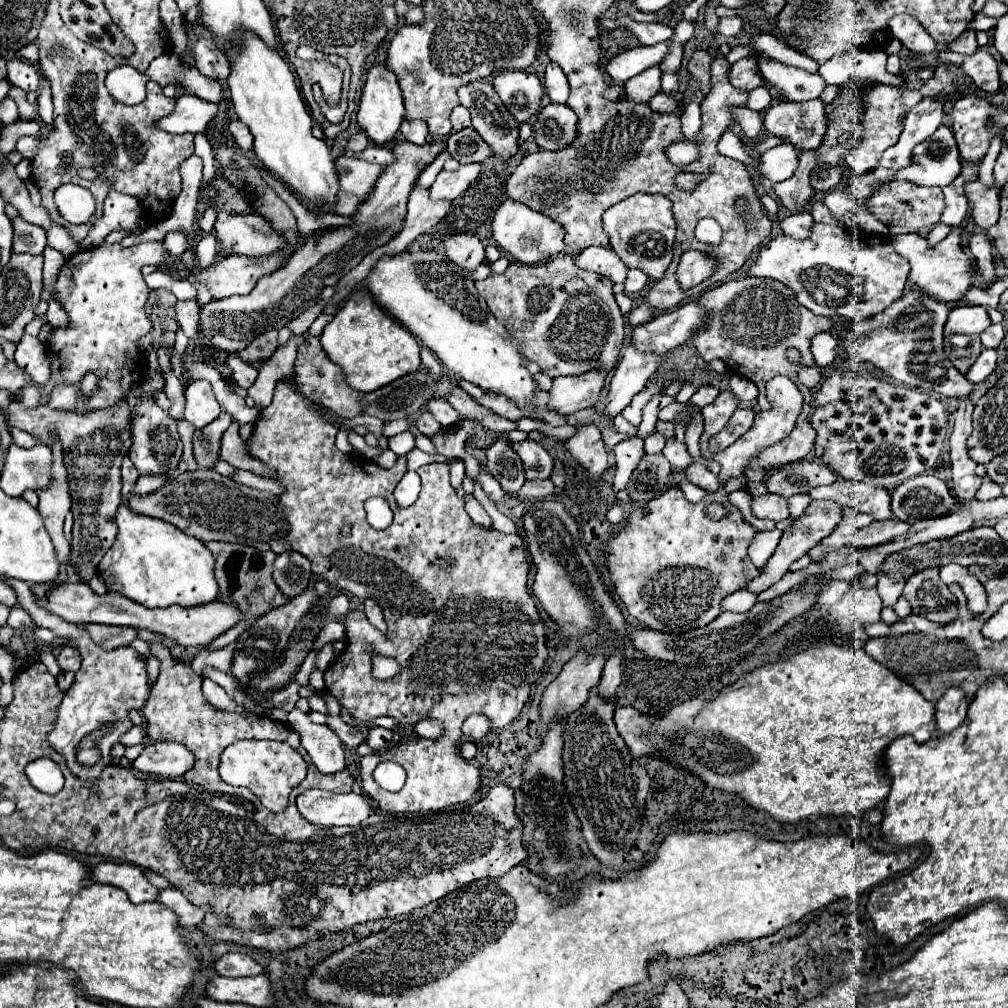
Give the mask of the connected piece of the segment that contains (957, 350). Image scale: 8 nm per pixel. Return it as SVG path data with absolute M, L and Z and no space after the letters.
M960 305L950 311L950 317L944 327L944 351L962 375L980 355L980 333L988 325L990 317L984 307Z

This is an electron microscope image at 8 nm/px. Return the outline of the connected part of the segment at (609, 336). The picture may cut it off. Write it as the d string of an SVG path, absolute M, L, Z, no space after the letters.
M558 255L546 263L522 265L510 263L504 273L490 273L484 281L476 281L478 293L486 299L492 315L514 333L522 345L522 355L540 365L548 377L578 375L590 369L612 369L618 361L624 341L624 317L612 295L612 281L600 273L582 271L574 255Z

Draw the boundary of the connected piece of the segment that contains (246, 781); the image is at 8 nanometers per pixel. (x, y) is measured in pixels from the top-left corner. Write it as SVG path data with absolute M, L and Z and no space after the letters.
M238 741L222 753L220 777L230 785L248 787L268 811L280 813L288 805L290 791L306 777L306 761L284 741Z

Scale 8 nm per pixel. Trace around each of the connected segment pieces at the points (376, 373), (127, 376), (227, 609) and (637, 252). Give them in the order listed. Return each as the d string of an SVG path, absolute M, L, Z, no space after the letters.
M354 291L324 327L320 337L328 359L338 363L346 373L346 383L362 393L376 391L398 377L420 367L420 347L416 337L372 299L368 291Z
M148 241L126 249L120 243L98 245L82 249L64 263L54 291L70 315L70 325L66 329L54 329L48 343L52 377L48 385L40 387L42 405L48 401L48 393L56 383L78 383L88 371L102 377L100 391L88 399L90 409L106 409L118 403L128 387L140 381L146 361L138 351L138 339L152 329L144 313L150 289L140 273L148 263L166 263L162 241Z
M62 583L54 589L50 589L44 597L34 597L36 605L44 607L46 611L82 625L82 623L104 623L104 625L126 625L126 627L136 627L136 629L148 629L152 633L162 633L168 639L188 647L206 647L210 645L218 635L222 635L224 631L228 631L230 627L234 627L240 619L242 619L242 611L240 607L232 605L232 603L224 603L224 601L212 601L208 605L198 605L198 607L190 607L190 609L182 609L178 605L166 607L166 609L148 609L136 601L130 601L126 597L122 597L120 593L104 593L98 595L90 589L88 583Z
M632 195L626 201L610 207L604 215L604 233L610 237L612 251L624 261L626 267L642 269L648 277L660 279L672 261L672 243L676 223L672 217L670 201L664 195Z

